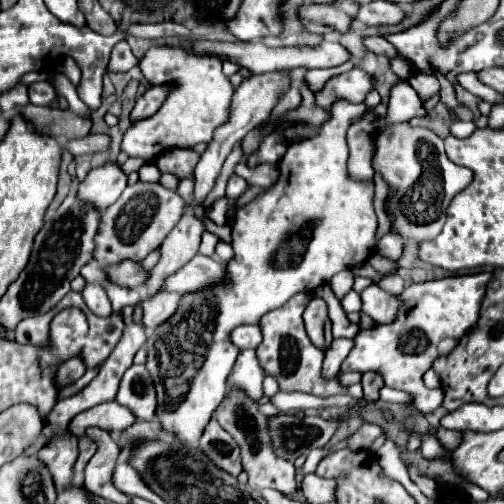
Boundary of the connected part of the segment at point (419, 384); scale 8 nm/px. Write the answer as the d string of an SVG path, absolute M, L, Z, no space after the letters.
M479 272L407 286L399 296L401 306L391 324L377 324L371 330L361 328L357 332L353 338L355 344L341 364L341 372L377 372L383 376L385 386L415 394L413 406L417 406L420 413L434 412L442 405L444 393L441 389L428 389L423 374L431 368L431 362L437 356L449 354L457 340L475 326L489 280L491 272Z

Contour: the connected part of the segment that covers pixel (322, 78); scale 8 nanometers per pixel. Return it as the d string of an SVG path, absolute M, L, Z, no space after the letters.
M347 60L345 64L341 66L335 66L335 68L327 68L327 70L309 70L307 76L305 76L305 82L309 84L309 88L315 92L317 88L323 86L323 82L327 82L329 78L333 78L335 74L341 74L341 72L347 72L349 68L353 68L353 60Z

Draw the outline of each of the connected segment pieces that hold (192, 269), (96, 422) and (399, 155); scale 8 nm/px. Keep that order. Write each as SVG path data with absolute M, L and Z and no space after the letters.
M197 254L183 268L179 268L179 272L175 272L175 276L167 276L167 284L163 284L161 292L163 290L179 292L179 294L195 292L195 290L201 290L205 286L219 282L223 278L223 274L225 274L223 262Z
M115 400L95 406L93 410L81 412L79 416L75 416L69 424L69 430L75 436L83 436L87 426L99 426L107 432L115 432L119 434L123 428L127 428L131 422L135 422L135 416L131 416L131 412L125 406L119 406Z
M407 122L393 124L385 132L377 134L373 168L381 172L393 188L387 204L391 222L405 240L413 238L415 242L433 240L441 232L449 202L457 192L467 188L473 178L469 168L457 166L447 158L443 140L435 132L421 126L413 128Z

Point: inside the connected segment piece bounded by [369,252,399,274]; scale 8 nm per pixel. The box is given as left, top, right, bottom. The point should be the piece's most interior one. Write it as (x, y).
(381, 264)

